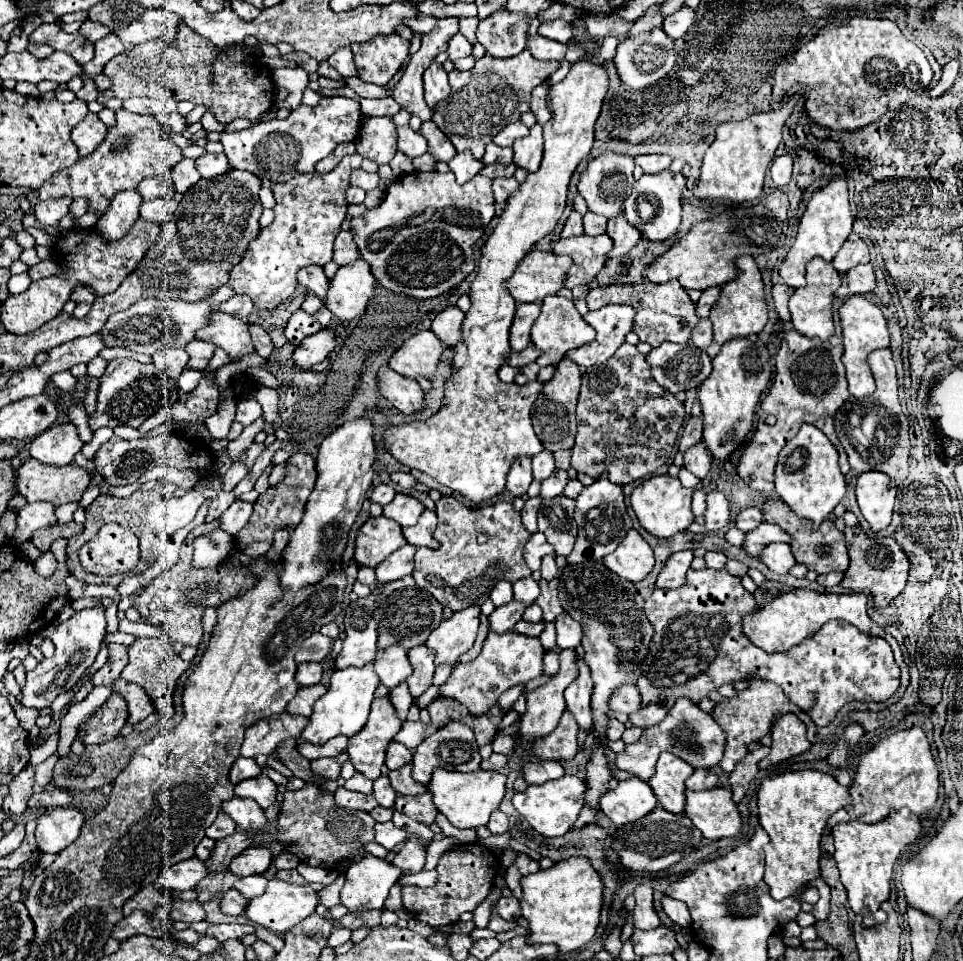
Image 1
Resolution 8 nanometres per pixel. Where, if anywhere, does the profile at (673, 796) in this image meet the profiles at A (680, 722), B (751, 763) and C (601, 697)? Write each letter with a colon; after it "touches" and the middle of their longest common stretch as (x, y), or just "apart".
A: touches (673, 755)
B: apart
C: apart

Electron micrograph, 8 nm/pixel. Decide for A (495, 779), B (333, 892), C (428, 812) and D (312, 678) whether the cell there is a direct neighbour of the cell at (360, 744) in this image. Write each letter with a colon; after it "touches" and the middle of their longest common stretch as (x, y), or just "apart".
A: apart
B: apart
C: apart
D: apart

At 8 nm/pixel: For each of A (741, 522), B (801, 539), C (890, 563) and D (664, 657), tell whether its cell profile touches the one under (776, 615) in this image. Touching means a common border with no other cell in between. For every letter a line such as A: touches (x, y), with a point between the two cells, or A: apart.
A: apart
B: apart
C: touches (858, 592)
D: touches (810, 635)

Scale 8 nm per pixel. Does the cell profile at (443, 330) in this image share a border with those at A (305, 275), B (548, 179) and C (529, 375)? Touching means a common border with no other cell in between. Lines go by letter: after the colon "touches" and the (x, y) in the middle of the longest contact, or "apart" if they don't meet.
A: apart
B: touches (461, 331)
C: apart

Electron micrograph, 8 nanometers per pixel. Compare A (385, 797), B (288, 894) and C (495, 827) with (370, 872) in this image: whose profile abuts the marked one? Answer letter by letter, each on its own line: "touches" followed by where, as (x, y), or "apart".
A: apart
B: apart
C: apart

